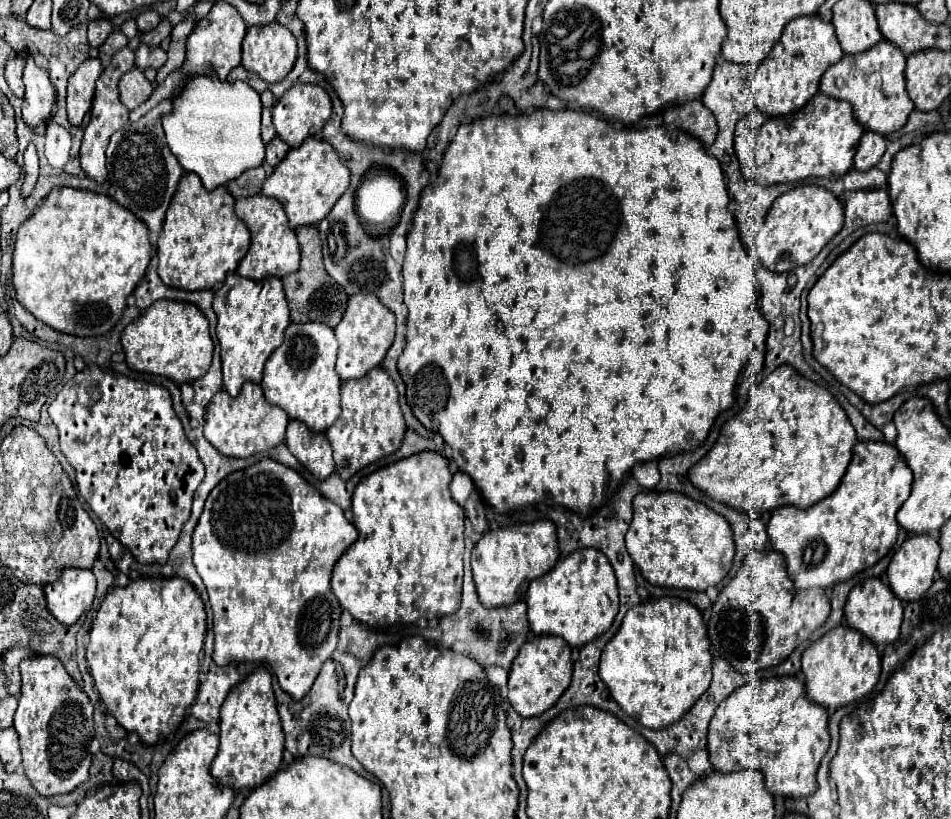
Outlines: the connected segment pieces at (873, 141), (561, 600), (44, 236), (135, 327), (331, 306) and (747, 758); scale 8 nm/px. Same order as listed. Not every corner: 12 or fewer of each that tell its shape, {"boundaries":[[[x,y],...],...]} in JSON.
{"boundaries":[[[865,131],[855,155],[855,169],[875,167],[885,153],[885,137]],[[597,549],[533,579],[529,625],[581,647],[617,611],[617,579]],[[51,189],[21,225],[15,299],[79,337],[115,327],[151,261],[107,195]],[[157,301],[121,333],[139,373],[193,383],[209,371],[207,317]],[[317,227],[295,229],[301,267],[281,277],[291,321],[335,327],[347,293],[323,267]],[[799,677],[735,689],[709,723],[715,771],[817,789],[827,709]]]}

